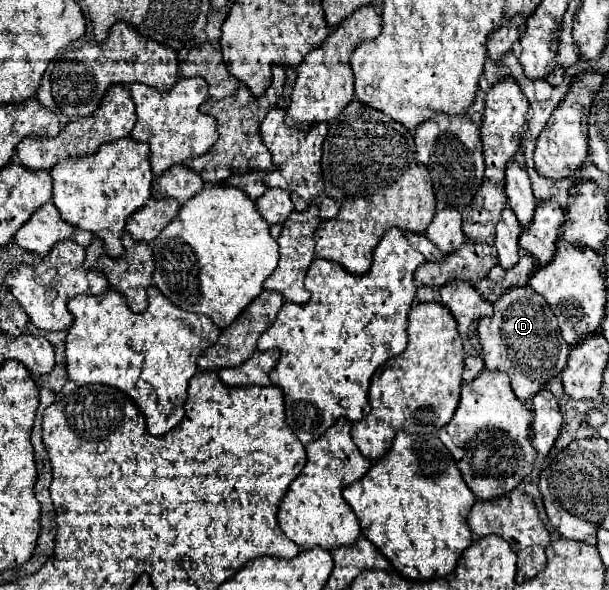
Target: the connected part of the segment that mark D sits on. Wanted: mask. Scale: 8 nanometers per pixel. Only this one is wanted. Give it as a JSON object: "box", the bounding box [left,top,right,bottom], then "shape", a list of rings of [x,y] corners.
{"box":[477,286,567,402],"shape":[[[511,286],[509,290],[505,290],[499,300],[493,304],[495,312],[491,318],[481,318],[479,326],[477,326],[477,334],[481,340],[481,356],[485,360],[487,370],[503,370],[509,374],[511,378],[511,388],[515,392],[515,396],[521,402],[527,402],[529,396],[537,394],[557,372],[561,372],[567,364],[567,342],[561,336],[561,330],[557,326],[557,318],[551,312],[551,308],[547,306],[545,298],[539,298],[539,294],[535,294],[535,290],[531,290],[529,286]]]}

